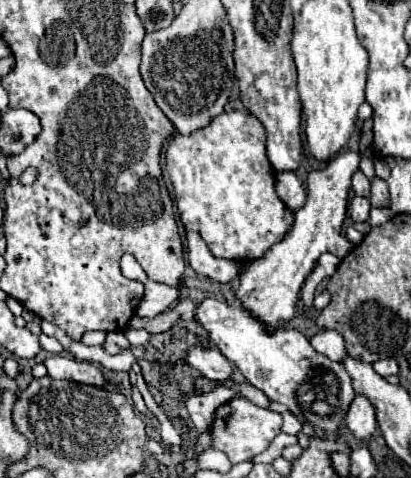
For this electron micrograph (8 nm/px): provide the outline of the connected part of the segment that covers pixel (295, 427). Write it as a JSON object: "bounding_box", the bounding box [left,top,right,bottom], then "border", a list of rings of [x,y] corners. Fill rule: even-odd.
{"bounding_box":[281,413,301,435],"border":[[[283,413],[281,431],[290,435],[296,435],[301,431],[301,423],[297,421],[295,415],[291,415],[291,413]]]}

